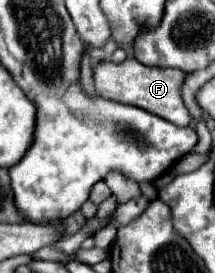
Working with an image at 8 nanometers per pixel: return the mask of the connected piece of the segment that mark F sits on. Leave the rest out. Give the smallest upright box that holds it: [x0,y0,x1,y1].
[94,57,192,127]

